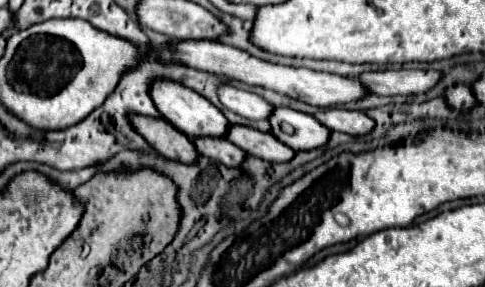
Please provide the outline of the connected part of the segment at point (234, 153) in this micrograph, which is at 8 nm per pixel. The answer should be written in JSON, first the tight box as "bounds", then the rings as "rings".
{"bounds":[193,139,245,167],"rings":[[[193,139],[193,143],[201,155],[225,167],[241,167],[245,161],[245,153],[227,139]]]}

